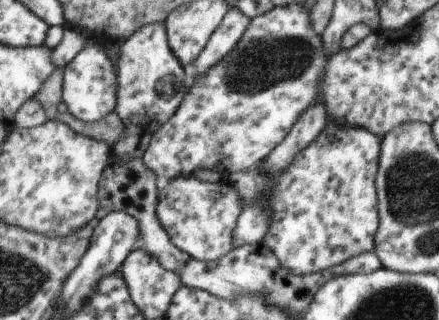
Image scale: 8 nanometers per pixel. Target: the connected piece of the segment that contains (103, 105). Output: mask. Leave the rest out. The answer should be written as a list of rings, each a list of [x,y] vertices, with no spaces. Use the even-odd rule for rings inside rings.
[[[99,42],[89,48],[83,48],[81,53],[63,69],[63,102],[69,109],[69,114],[83,122],[99,122],[114,113],[119,96],[119,75],[116,64],[109,56],[108,50]]]

